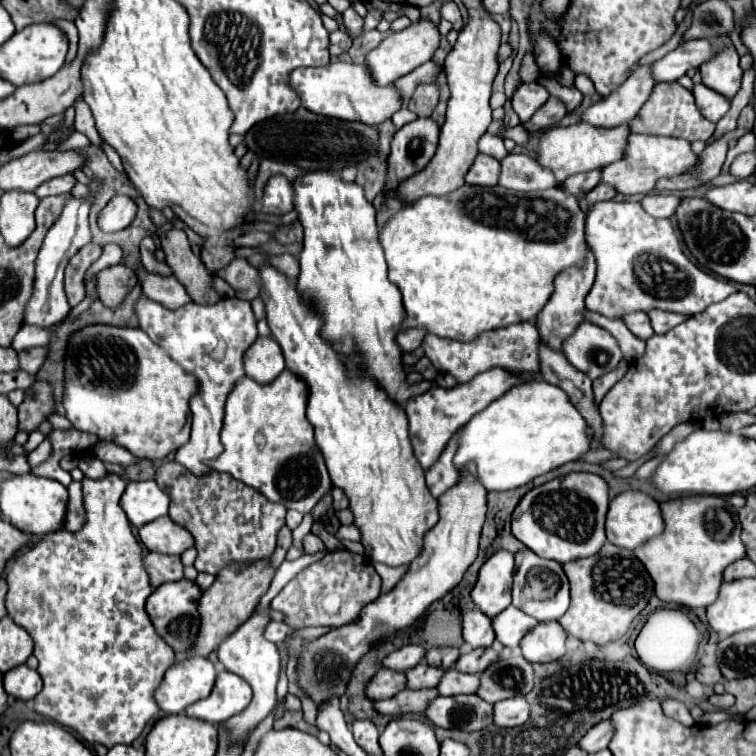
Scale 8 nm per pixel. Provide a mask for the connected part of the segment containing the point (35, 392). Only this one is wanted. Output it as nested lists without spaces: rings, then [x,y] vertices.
[[[35,382],[25,390],[25,400],[19,406],[19,430],[33,432],[47,416],[53,412],[51,386],[45,382]]]

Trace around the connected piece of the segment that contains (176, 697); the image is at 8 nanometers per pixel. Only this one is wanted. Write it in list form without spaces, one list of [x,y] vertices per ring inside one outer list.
[[[187,658],[171,666],[155,692],[155,700],[167,714],[181,714],[189,704],[211,694],[217,670],[209,658]]]

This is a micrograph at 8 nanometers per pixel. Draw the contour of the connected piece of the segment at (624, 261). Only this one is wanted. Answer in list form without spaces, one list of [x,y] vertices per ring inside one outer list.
[[[607,200],[603,204],[595,204],[587,212],[585,240],[591,246],[595,260],[597,260],[597,278],[595,278],[591,292],[585,298],[585,306],[587,306],[587,310],[599,312],[603,316],[621,318],[627,312],[651,310],[651,308],[661,308],[661,310],[693,316],[697,312],[703,312],[711,304],[725,300],[729,294],[735,292],[735,286],[731,284],[730,280],[703,272],[683,254],[679,238],[673,228],[673,222],[669,218],[655,220],[653,216],[647,216],[647,212],[643,212],[643,206],[639,202]]]

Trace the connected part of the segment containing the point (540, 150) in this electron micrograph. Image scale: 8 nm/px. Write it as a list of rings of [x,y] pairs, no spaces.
[[[573,124],[573,126],[553,126],[547,128],[539,134],[539,144],[537,144],[537,162],[545,168],[551,168],[555,174],[555,180],[563,184],[567,176],[605,168],[607,164],[619,160],[623,156],[625,140],[629,136],[627,124],[621,124],[621,128],[597,128],[591,124]]]

